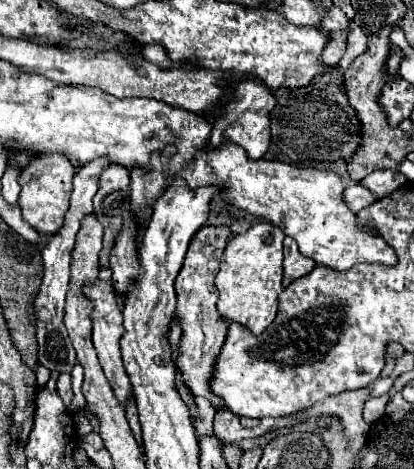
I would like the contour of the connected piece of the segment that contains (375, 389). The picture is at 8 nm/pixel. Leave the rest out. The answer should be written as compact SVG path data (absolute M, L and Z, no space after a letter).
M392 374L387 378L379 377L378 379L376 379L372 384L372 391L369 398L379 397L387 393L392 387L395 379L396 378L392 378Z

